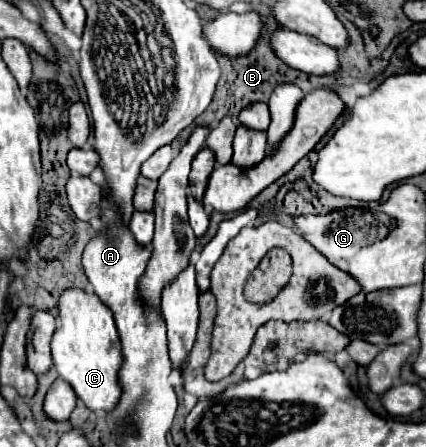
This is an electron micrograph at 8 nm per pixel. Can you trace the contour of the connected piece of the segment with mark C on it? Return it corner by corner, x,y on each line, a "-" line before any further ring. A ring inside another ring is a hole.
69,289
59,299
59,327
51,341
53,363
61,379
65,379
75,395
91,411
111,413
121,399
119,369
123,363
119,333
115,333
115,321
111,309
95,295
87,295
81,289

